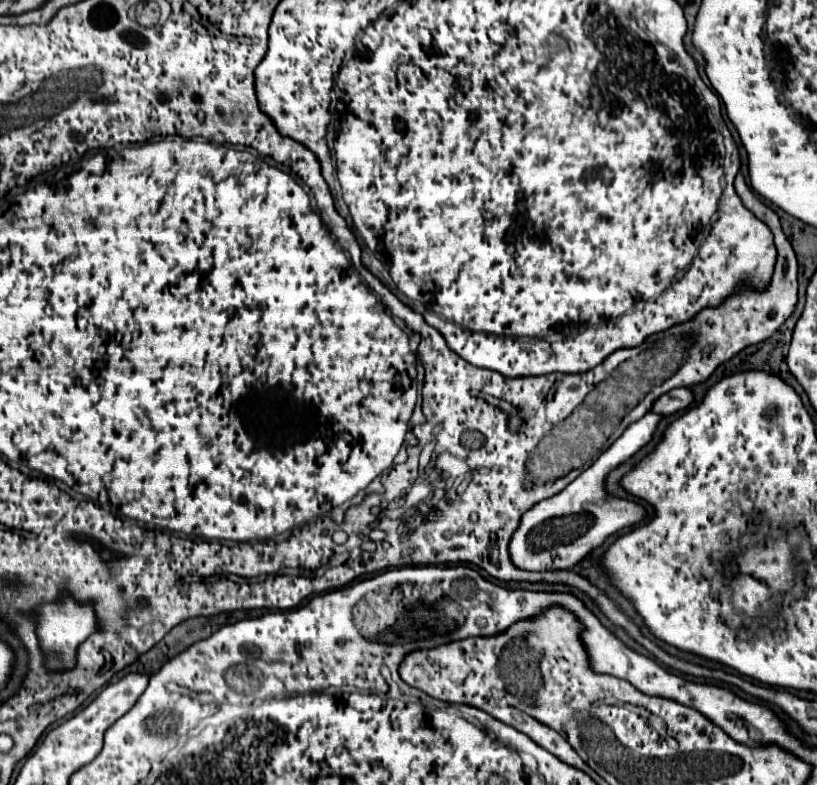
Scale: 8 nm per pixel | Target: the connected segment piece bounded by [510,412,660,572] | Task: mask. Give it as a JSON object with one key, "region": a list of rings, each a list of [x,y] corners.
{"region":[[[646,414],[638,422],[630,424],[626,432],[600,454],[600,458],[584,470],[574,482],[570,482],[560,494],[546,498],[532,506],[520,520],[518,530],[510,538],[510,560],[520,570],[542,572],[542,570],[564,570],[580,562],[590,550],[598,548],[610,534],[632,526],[644,518],[644,508],[628,500],[610,500],[604,502],[604,478],[618,464],[634,456],[642,446],[652,440],[656,424],[660,422],[658,414]]]}

